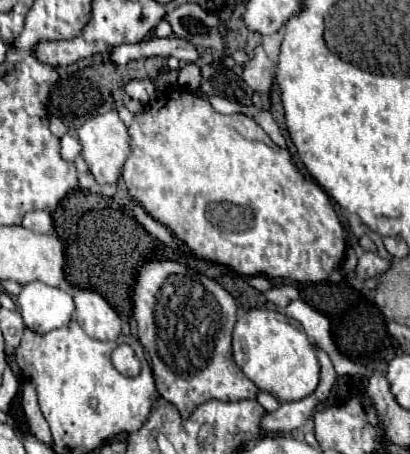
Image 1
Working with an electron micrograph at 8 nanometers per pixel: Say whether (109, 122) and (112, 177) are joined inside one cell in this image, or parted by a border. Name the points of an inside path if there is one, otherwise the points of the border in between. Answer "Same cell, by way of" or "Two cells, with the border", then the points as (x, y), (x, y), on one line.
Same cell, by way of (116, 158)

